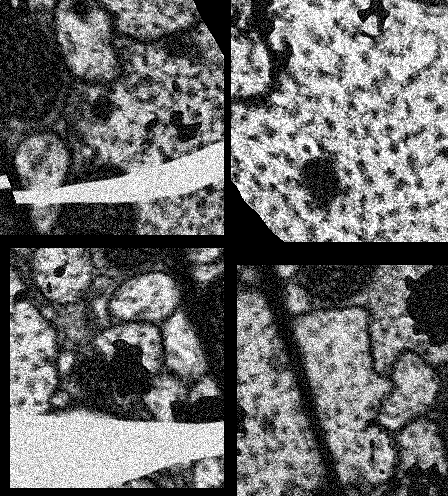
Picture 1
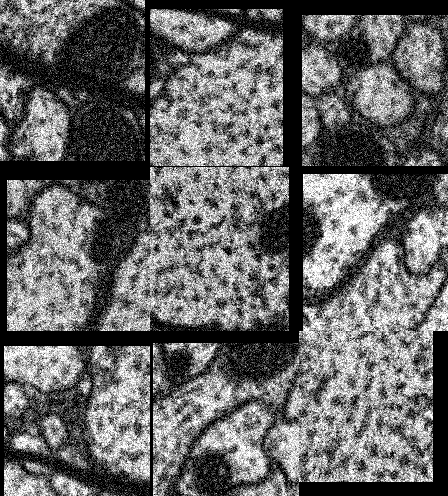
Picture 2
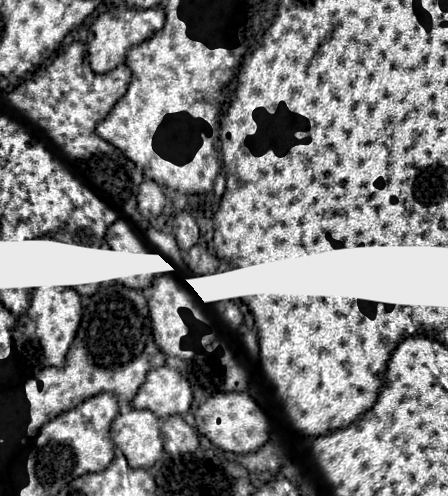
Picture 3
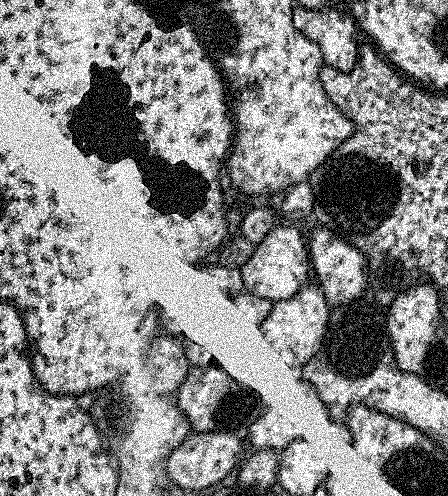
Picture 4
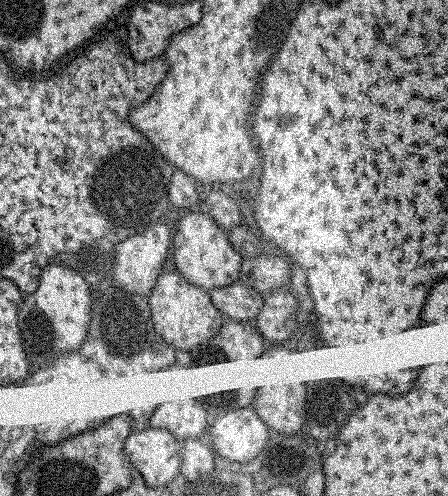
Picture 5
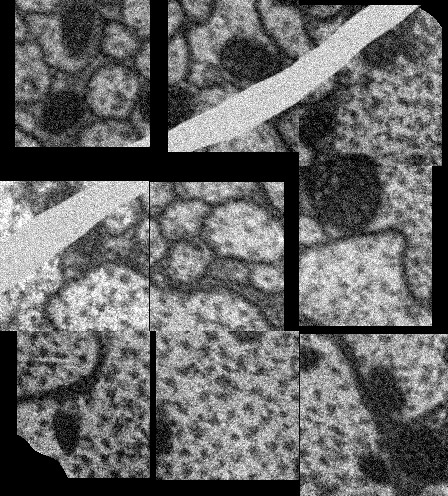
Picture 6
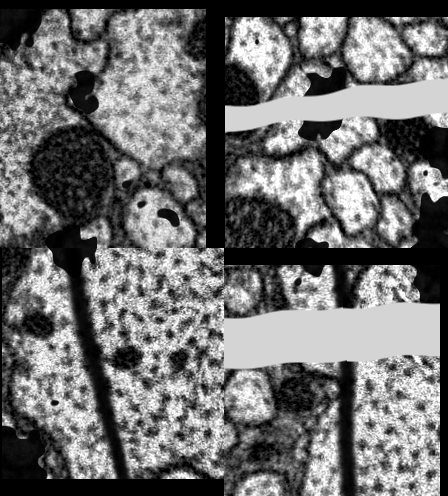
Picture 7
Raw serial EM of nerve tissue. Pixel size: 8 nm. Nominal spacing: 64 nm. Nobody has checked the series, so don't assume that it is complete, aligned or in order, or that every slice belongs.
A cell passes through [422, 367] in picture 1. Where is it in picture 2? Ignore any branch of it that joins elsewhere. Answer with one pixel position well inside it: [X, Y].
[432, 228]

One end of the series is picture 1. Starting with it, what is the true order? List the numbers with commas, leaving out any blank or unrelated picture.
1, 2, 3, 4, 5, 6, 7

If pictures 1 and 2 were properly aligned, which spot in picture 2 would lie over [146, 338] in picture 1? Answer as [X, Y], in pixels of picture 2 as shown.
[405, 57]

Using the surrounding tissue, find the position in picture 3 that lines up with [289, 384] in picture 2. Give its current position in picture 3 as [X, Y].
[137, 378]

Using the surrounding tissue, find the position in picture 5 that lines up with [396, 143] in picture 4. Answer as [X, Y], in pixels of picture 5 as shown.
[91, 136]

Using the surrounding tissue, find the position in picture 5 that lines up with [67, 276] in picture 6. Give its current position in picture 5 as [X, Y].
[365, 396]

